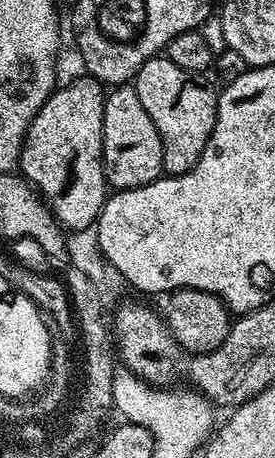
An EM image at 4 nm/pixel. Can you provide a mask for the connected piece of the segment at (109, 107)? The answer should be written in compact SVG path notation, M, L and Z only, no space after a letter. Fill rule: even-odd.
M135 85L113 86L104 96L104 180L113 191L129 190L150 184L164 174L162 136L154 128L154 120L142 108Z

